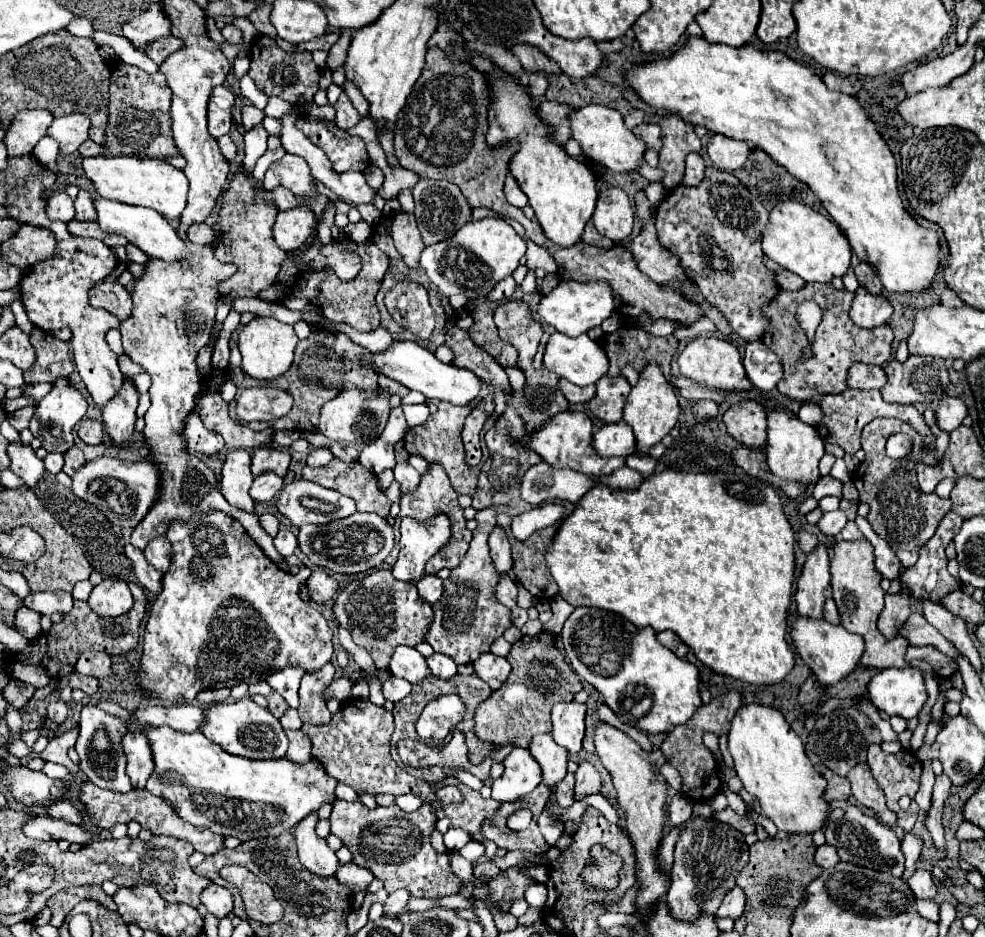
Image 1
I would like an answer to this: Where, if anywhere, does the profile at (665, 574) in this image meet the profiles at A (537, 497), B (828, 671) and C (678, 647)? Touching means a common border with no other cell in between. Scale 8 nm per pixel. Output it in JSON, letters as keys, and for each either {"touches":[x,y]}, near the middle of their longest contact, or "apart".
{"A":{"touches":[586,492]},"B":{"touches":[788,632]},"C":{"touches":[678,637]}}

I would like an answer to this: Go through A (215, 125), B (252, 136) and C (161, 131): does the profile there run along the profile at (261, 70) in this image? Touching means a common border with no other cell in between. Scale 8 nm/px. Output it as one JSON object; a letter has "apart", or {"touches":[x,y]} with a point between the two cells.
{"A":"apart","B":"apart","C":"apart"}

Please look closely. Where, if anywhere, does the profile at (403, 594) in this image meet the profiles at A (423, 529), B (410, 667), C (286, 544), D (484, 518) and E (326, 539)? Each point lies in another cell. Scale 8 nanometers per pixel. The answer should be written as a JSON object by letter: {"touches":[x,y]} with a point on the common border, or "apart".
{"A":{"touches":[399,579]},"B":{"touches":[393,652]},"C":"apart","D":{"touches":[429,623]},"E":{"touches":[374,569]}}

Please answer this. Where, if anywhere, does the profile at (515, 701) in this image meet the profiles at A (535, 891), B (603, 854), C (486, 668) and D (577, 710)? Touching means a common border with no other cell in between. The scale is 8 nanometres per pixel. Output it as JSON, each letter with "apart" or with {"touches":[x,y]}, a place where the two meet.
{"A":"apart","B":"apart","C":{"touches":[507,677]},"D":{"touches":[551,711]}}

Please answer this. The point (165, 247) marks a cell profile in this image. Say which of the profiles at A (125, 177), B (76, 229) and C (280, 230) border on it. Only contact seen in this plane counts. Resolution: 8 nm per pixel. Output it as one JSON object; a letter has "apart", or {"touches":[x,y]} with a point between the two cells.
{"A":{"touches":[133,205]},"B":{"touches":[98,225]},"C":"apart"}

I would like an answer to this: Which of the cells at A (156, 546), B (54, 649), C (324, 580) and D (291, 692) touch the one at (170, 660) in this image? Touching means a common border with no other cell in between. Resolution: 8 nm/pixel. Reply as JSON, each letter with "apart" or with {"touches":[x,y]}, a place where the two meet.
{"A":{"touches":[169,554]},"B":{"touches":[141,632]},"C":{"touches":[307,579]},"D":{"touches":[284,668]}}

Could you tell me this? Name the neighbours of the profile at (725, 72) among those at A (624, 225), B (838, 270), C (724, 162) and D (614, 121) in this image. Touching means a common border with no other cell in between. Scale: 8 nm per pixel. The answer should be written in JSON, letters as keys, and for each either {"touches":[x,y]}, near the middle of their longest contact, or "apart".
{"A":"apart","B":{"touches":[842,233]},"C":{"touches":[733,138]},"D":"apart"}

